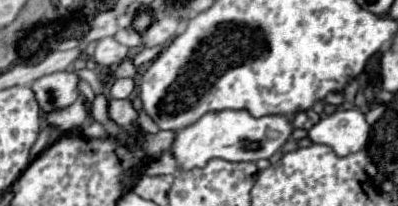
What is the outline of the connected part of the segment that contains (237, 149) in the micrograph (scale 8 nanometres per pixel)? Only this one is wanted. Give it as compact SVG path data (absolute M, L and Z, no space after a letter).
M223 109L215 113L203 115L193 125L181 129L177 133L177 139L171 147L177 163L181 169L193 169L203 167L211 159L225 159L225 161L259 161L269 159L273 153L277 153L285 141L293 133L293 121L287 115L265 115L265 117L253 117L245 109Z

